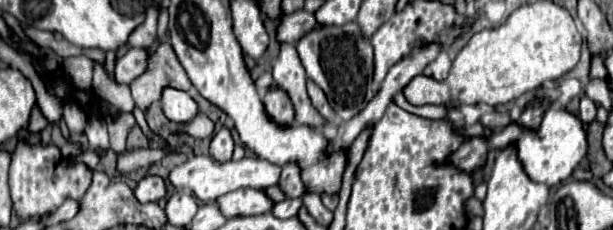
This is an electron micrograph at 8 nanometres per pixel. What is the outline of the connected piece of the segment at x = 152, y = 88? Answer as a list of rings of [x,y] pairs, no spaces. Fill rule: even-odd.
[[[160,42],[148,58],[146,72],[130,84],[130,90],[132,90],[136,106],[140,110],[146,110],[152,102],[160,98],[162,88],[166,86],[174,86],[180,90],[192,88],[172,46],[168,42]]]

